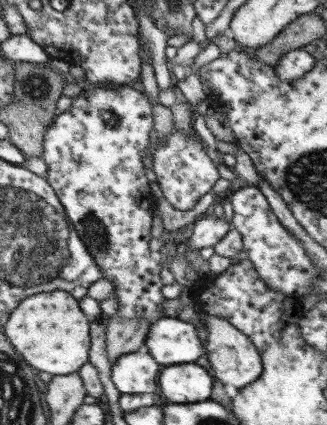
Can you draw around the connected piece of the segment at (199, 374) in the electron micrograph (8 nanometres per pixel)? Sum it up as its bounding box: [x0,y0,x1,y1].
[159,363,215,404]

